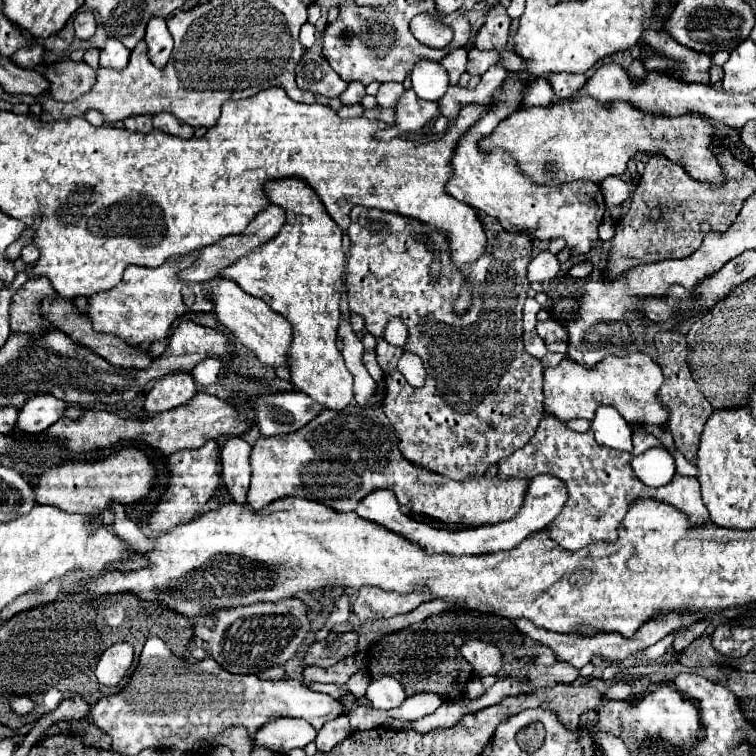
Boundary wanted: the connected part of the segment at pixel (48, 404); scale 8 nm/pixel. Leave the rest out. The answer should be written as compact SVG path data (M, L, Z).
M37 395L31 397L19 413L17 427L25 433L43 433L49 425L53 425L59 417L63 417L63 399L55 399L53 395Z

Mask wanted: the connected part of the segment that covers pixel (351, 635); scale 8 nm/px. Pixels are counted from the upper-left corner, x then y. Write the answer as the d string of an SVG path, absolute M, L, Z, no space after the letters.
M355 631L329 633L329 637L325 641L313 643L305 651L305 665L331 667L337 661L357 653L357 639L359 639L359 635Z

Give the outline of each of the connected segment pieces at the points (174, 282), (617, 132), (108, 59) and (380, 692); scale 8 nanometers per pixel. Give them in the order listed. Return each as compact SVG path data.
M199 251L189 253L189 255L173 255L169 257L163 265L155 269L131 265L127 267L121 283L115 285L111 291L101 291L89 297L87 303L87 317L91 319L91 325L99 333L111 333L119 335L119 339L127 339L131 347L139 347L143 343L155 343L155 341L165 341L169 337L171 323L189 313L189 311L213 311L213 303L203 295L201 285L193 285L193 301L185 301L185 283L177 279L177 273L185 269L189 263L197 259Z
M573 97L563 103L553 103L551 107L517 109L503 119L491 135L485 135L479 147L483 153L491 153L493 149L507 151L515 157L523 175L551 187L579 179L601 183L605 177L621 175L627 169L627 161L637 151L663 153L671 161L681 163L693 179L721 183L721 169L709 151L709 145L715 141L721 141L721 133L699 115L645 115L627 101L615 101L611 109L605 109L601 103L595 103L593 97Z
M109 37L105 49L101 51L101 67L109 67L109 69L123 69L129 61L129 49L119 41Z
M383 675L383 677L373 679L369 683L365 699L369 701L369 705L373 709L385 709L387 711L387 709L399 707L403 703L405 691L397 679L393 679L391 675Z

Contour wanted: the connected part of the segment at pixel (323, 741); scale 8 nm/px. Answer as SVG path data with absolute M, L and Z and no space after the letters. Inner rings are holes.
M339 715L339 719L331 719L331 723L325 723L317 733L317 749L321 753L329 753L339 741L343 741L351 733L347 715Z

